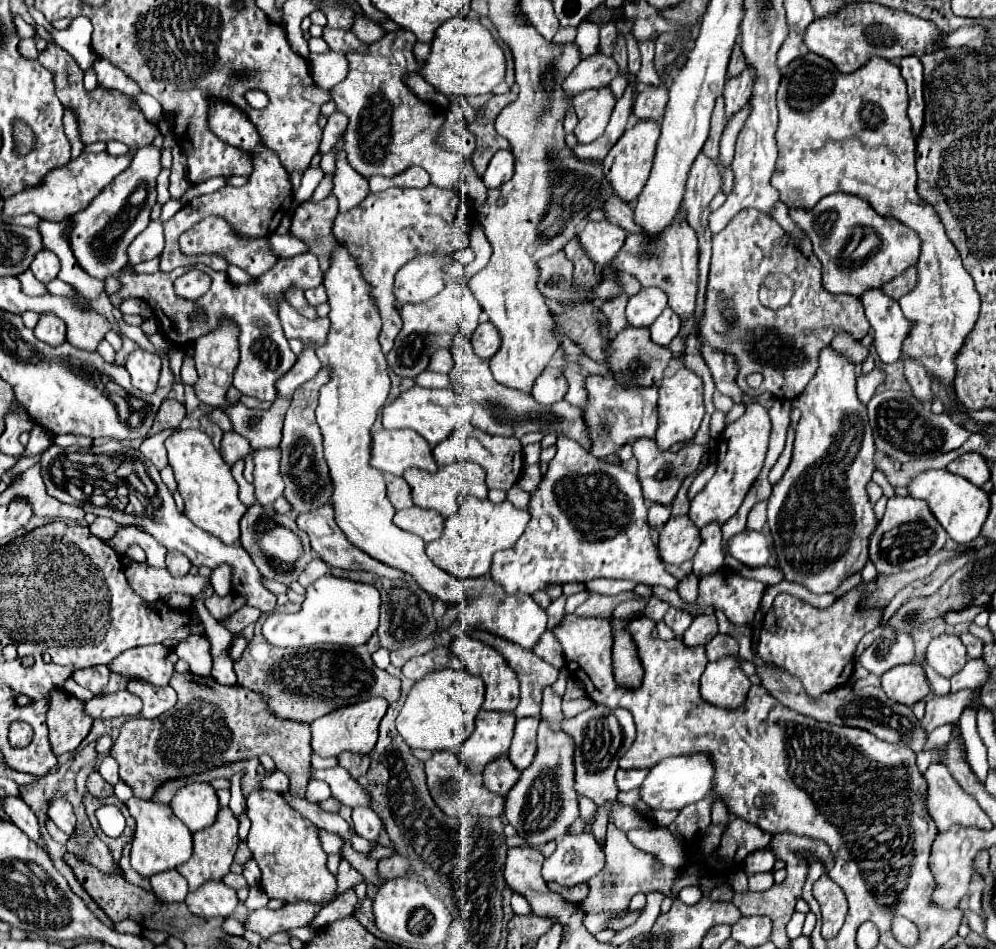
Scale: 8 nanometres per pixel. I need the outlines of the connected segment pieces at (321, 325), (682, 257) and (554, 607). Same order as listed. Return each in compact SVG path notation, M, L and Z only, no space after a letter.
M286 299L278 301L278 317L284 329L286 338L302 339L302 341L314 341L316 345L324 343L326 337L326 329L330 325L330 321L324 319L306 319L304 315L300 315Z
M678 215L674 223L658 237L656 245L652 245L652 253L644 253L644 237L640 233L628 235L622 249L616 253L616 257L606 265L610 269L618 269L624 273L634 275L642 287L658 287L668 295L668 307L680 317L682 329L672 339L670 351L676 359L684 355L686 339L694 333L696 325L696 293L698 293L698 237L696 231L690 225L680 225Z
M560 595L556 601L552 601L552 605L546 609L548 613L548 629L554 629L556 623L560 623L560 617L564 617L564 601L566 595Z

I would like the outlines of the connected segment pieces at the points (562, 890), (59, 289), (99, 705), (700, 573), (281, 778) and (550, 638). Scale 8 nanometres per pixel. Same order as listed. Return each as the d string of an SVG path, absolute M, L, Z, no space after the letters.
M550 883L548 887L550 887L554 893L558 893L564 901L568 901L568 903L580 903L580 901L588 895L586 883L576 885L576 887L560 887L560 885L556 885L556 883Z
M54 279L52 283L46 283L46 289L52 293L52 295L62 295L62 293L68 293L68 295L74 295L74 289L66 283L62 283L60 279Z
M118 691L112 695L92 697L86 701L86 713L90 717L100 719L116 719L116 717L136 717L142 711L142 699L130 691Z
M708 525L702 529L702 545L694 555L694 575L698 579L706 577L708 573L714 575L724 567L724 551L722 551L722 533L720 525Z
M270 773L260 781L260 789L286 793L288 791L288 777L284 773Z
M552 631L544 633L544 637L540 639L540 645L536 645L536 651L534 651L540 659L544 659L546 663L554 665L556 669L560 669L564 665L564 655L562 655L562 649L560 649L560 643L558 639L554 637Z

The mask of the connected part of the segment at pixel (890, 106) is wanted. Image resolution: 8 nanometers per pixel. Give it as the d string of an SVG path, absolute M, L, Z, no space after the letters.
M808 53L804 59L792 61L788 67L784 67L778 89L780 125L776 131L776 143L780 155L770 185L780 193L780 201L790 209L812 209L822 197L836 191L864 197L870 201L878 215L896 219L898 223L908 225L920 235L922 255L916 265L918 283L898 301L904 317L912 323L912 329L904 339L902 353L916 357L916 361L920 361L932 375L940 377L946 387L952 387L956 373L954 357L956 351L962 349L968 333L974 329L980 311L980 295L974 289L974 281L964 269L956 247L946 237L938 213L916 193L916 139L912 137L912 125L906 115L906 107L908 95L906 83L900 75L900 67L892 65L886 59L874 57L872 61L868 61L868 65L850 75L838 73L830 61L814 53Z

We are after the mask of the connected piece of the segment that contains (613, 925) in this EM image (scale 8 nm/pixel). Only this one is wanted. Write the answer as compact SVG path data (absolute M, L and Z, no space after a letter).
M642 910L635 911L635 912L629 912L625 916L613 920L608 925L607 929L612 929L614 931L622 930L625 927L628 927L629 925L634 923L634 921L636 921L636 919L639 917L641 912Z

